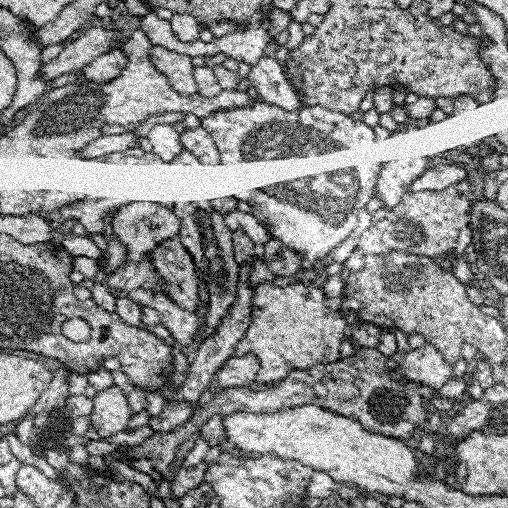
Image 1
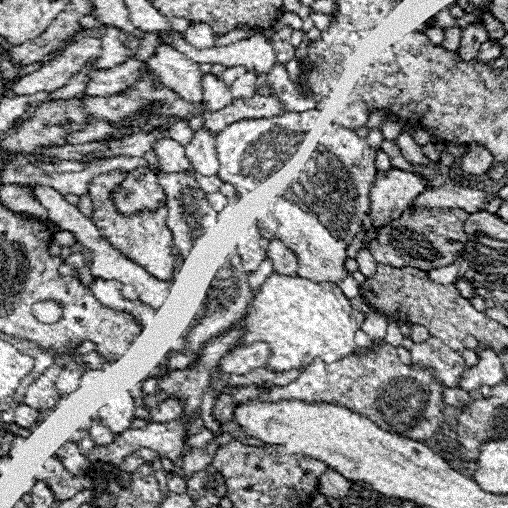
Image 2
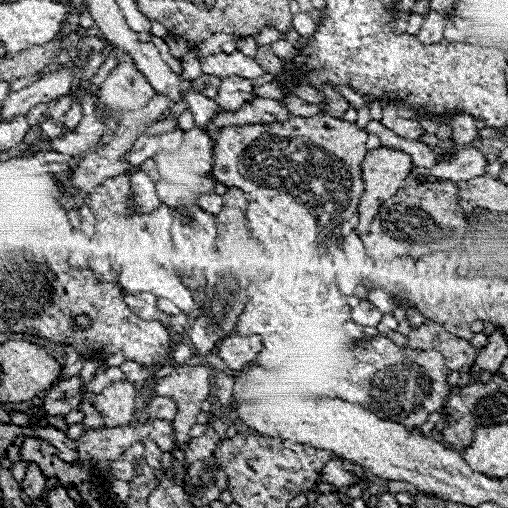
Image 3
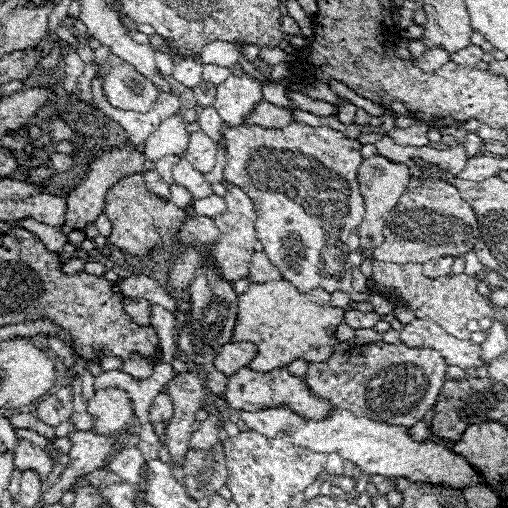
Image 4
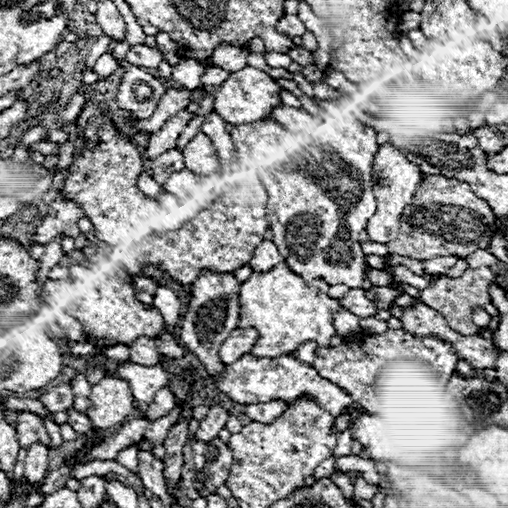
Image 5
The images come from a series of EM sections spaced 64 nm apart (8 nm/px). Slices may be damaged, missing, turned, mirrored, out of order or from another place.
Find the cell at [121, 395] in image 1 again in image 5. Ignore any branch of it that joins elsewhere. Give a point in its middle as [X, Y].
[111, 400]

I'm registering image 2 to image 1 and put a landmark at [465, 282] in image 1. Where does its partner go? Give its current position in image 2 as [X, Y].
[461, 288]

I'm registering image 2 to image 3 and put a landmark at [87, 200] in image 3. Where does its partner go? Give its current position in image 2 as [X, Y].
[88, 185]

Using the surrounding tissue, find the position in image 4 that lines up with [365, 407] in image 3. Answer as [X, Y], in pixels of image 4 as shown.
[358, 411]

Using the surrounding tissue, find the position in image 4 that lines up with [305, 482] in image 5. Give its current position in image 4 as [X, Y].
[300, 494]

